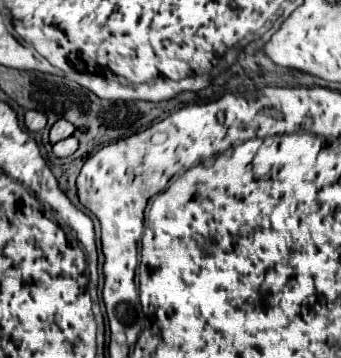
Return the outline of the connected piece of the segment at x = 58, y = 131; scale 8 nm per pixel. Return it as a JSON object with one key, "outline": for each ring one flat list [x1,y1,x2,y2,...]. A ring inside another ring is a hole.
{"outline":[[58,120,58,122,52,126,52,130,50,130,50,142,56,144,58,140,64,140,64,138,72,136,72,132,74,132,74,126,72,126,68,120]]}

